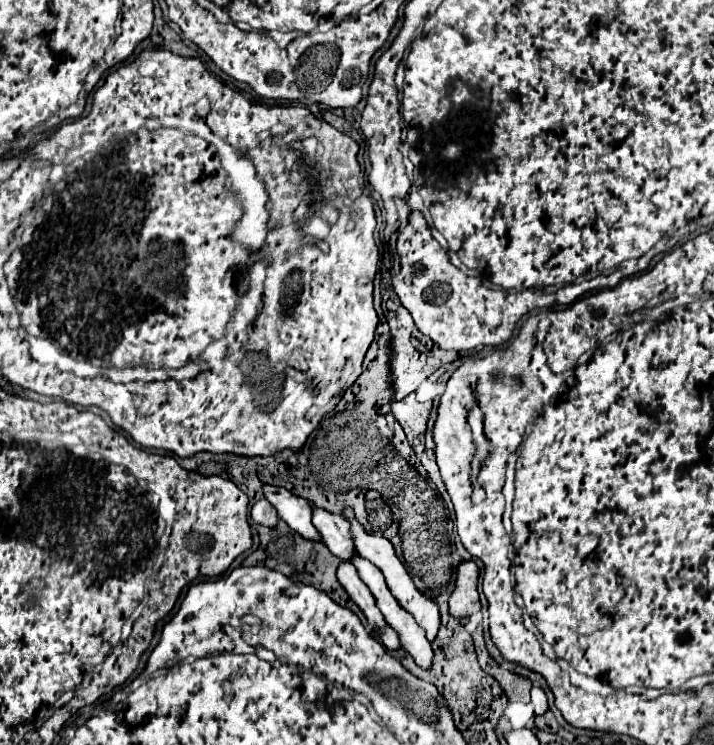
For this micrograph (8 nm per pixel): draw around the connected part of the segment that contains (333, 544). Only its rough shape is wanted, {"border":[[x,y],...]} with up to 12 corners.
{"border":[[314,505],[312,523],[340,561],[352,563],[356,545],[342,515]]}

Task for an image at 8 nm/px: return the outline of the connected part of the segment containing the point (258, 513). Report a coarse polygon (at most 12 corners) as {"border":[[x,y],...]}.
{"border":[[266,499],[254,503],[250,517],[256,525],[276,527],[280,521]]}

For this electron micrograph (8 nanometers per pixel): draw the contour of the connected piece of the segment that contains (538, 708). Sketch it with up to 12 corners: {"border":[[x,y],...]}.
{"border":[[538,685],[532,687],[536,715],[548,711],[546,695]]}

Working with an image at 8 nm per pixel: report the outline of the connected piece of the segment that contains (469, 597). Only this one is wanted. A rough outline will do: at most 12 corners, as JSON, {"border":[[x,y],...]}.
{"border":[[462,561],[450,595],[456,619],[480,611],[478,567]]}

